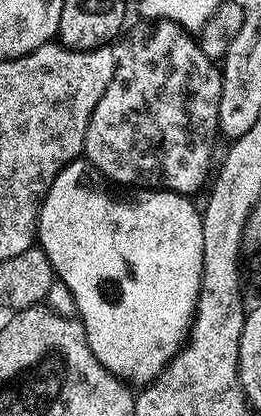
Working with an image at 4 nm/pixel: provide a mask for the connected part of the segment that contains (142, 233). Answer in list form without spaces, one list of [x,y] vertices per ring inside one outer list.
[[[76,160],[70,162],[57,176],[57,180],[53,180],[53,184],[48,186],[47,195],[43,197],[43,203],[39,209],[37,242],[51,261],[56,279],[66,283],[69,290],[73,292],[77,317],[85,328],[89,348],[93,348],[93,356],[97,356],[97,360],[106,370],[113,372],[124,382],[142,388],[148,382],[154,382],[155,377],[183,349],[189,337],[195,316],[195,305],[199,299],[199,285],[203,271],[203,216],[200,207],[194,206],[191,203],[194,201],[188,195],[174,194],[168,190],[149,190],[140,193],[138,195],[140,198],[135,198],[132,202],[122,202],[119,198],[110,198],[109,195],[103,194],[102,188],[91,177],[93,177],[93,171],[90,162]]]

